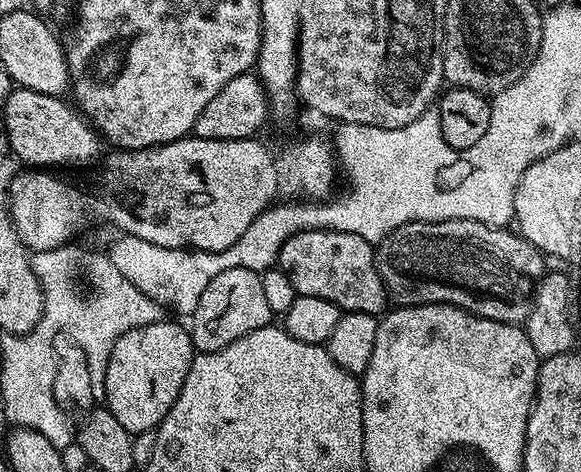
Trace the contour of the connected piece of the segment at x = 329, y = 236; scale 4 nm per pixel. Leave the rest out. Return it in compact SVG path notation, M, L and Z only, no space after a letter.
M304 231L283 241L276 266L287 273L298 295L323 297L342 312L358 311L380 316L390 302L388 291L379 277L374 244L355 233L342 231Z

